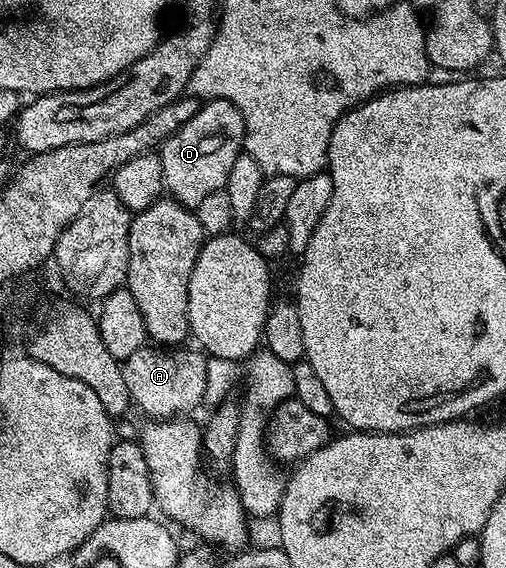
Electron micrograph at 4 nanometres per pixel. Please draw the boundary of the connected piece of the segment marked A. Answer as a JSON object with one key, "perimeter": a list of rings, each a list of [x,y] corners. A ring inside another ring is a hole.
{"perimeter":[[[146,345],[120,364],[130,400],[136,406],[138,404],[148,418],[168,419],[187,415],[204,402],[208,358],[200,350],[185,348],[164,349]]]}

